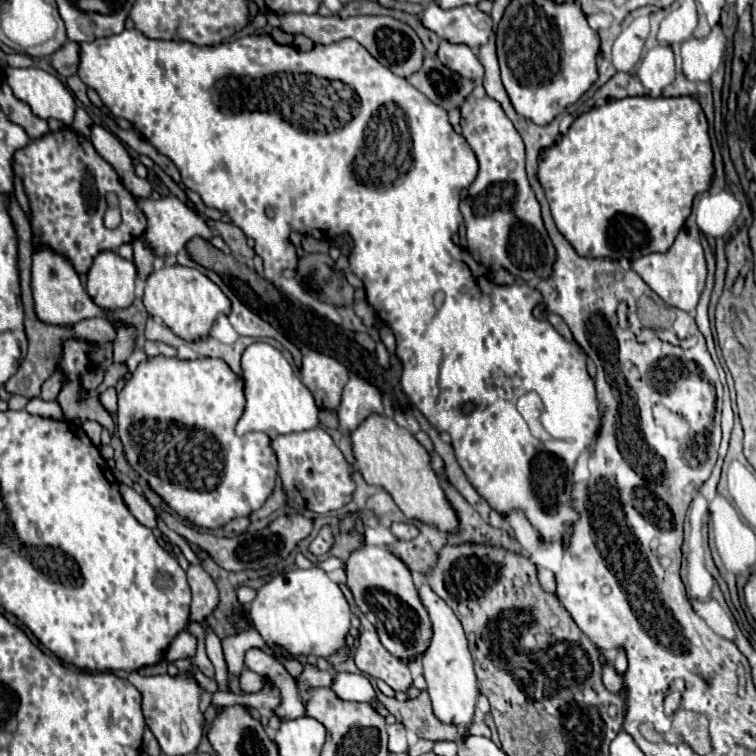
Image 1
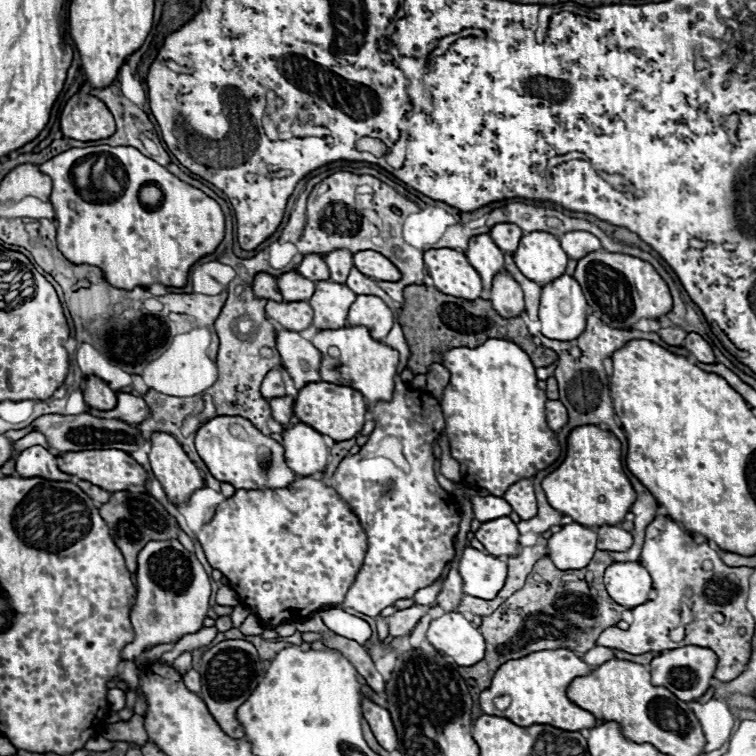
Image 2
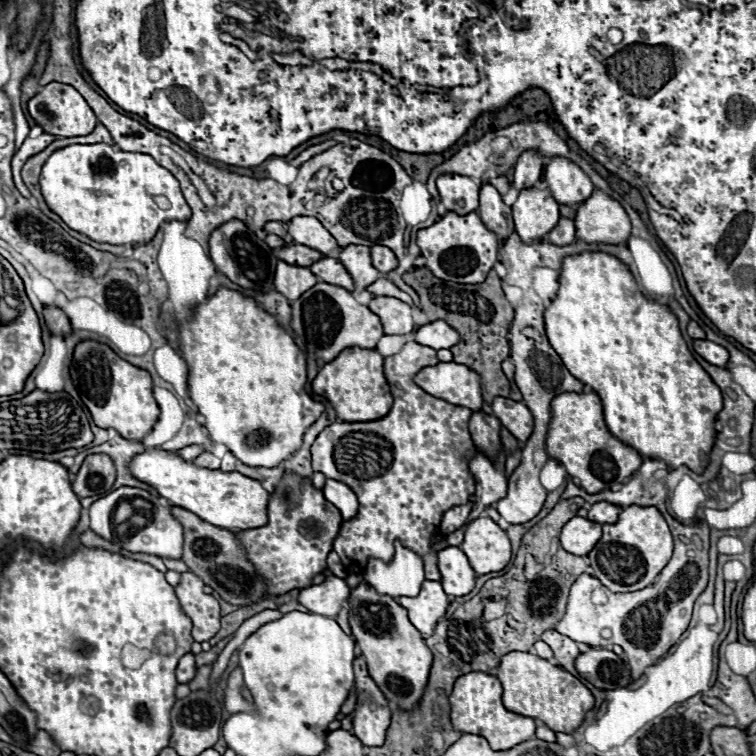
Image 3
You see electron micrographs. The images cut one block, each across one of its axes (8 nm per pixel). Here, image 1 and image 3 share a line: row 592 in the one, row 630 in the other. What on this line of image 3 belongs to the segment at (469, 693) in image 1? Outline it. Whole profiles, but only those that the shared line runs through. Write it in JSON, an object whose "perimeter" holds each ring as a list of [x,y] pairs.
{"perimeter":[[[424,580],[422,590],[416,598],[400,596],[396,598],[396,602],[408,610],[410,622],[426,636],[432,636],[438,620],[446,614],[450,604],[446,592],[442,590],[442,584],[432,580]]]}

